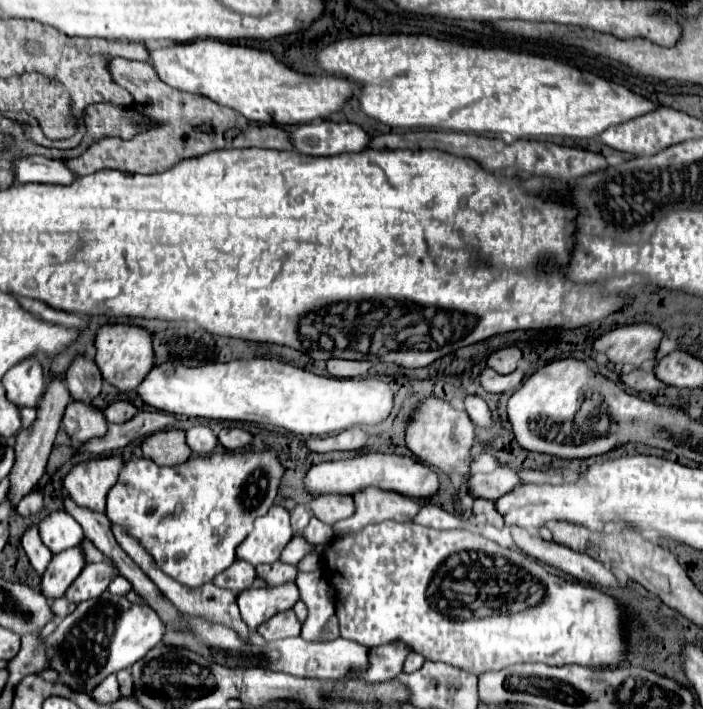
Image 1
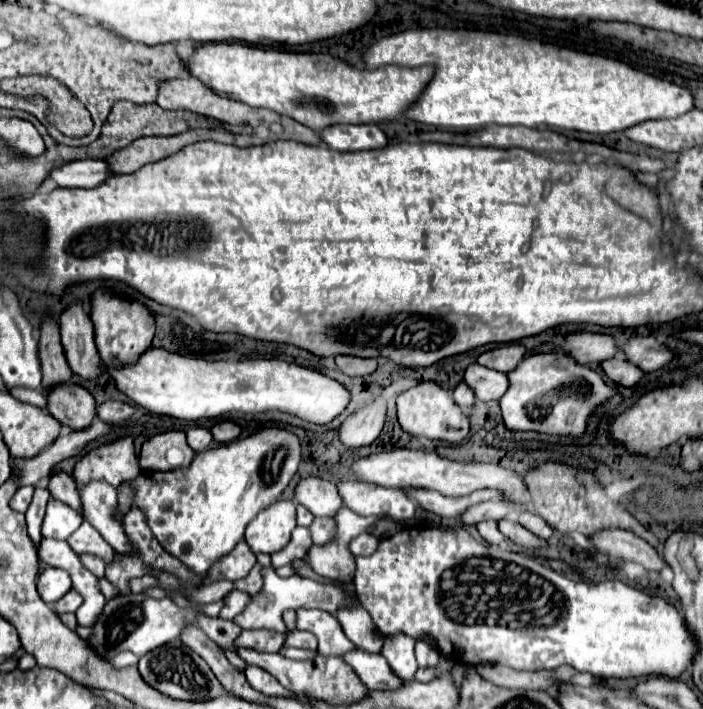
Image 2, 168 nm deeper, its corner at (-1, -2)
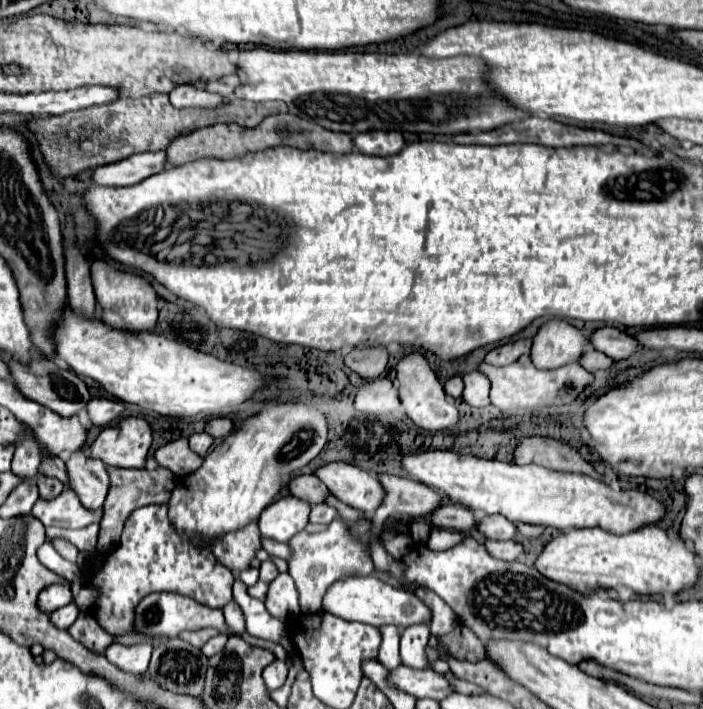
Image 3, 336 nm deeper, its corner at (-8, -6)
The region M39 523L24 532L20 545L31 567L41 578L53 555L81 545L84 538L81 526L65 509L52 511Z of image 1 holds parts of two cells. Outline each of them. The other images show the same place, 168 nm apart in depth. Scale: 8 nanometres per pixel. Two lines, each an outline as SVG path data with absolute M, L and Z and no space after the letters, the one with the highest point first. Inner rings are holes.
M65 509L52 511L37 525L39 537L53 555L82 543L83 530Z
M37 525L30 527L24 532L20 545L24 549L23 551L32 565L31 567L41 578L41 576L45 575L46 569L52 561L53 554L39 537Z

